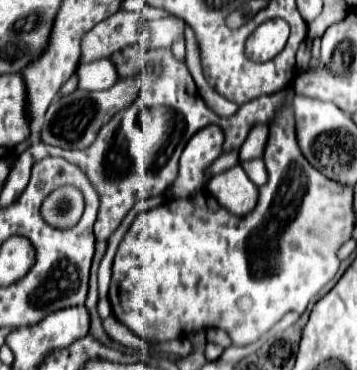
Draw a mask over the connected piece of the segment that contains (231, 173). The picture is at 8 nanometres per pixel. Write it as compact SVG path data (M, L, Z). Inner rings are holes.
M234 165L228 171L212 177L208 189L222 207L228 207L238 217L254 209L259 194L258 187L246 177L242 165Z

